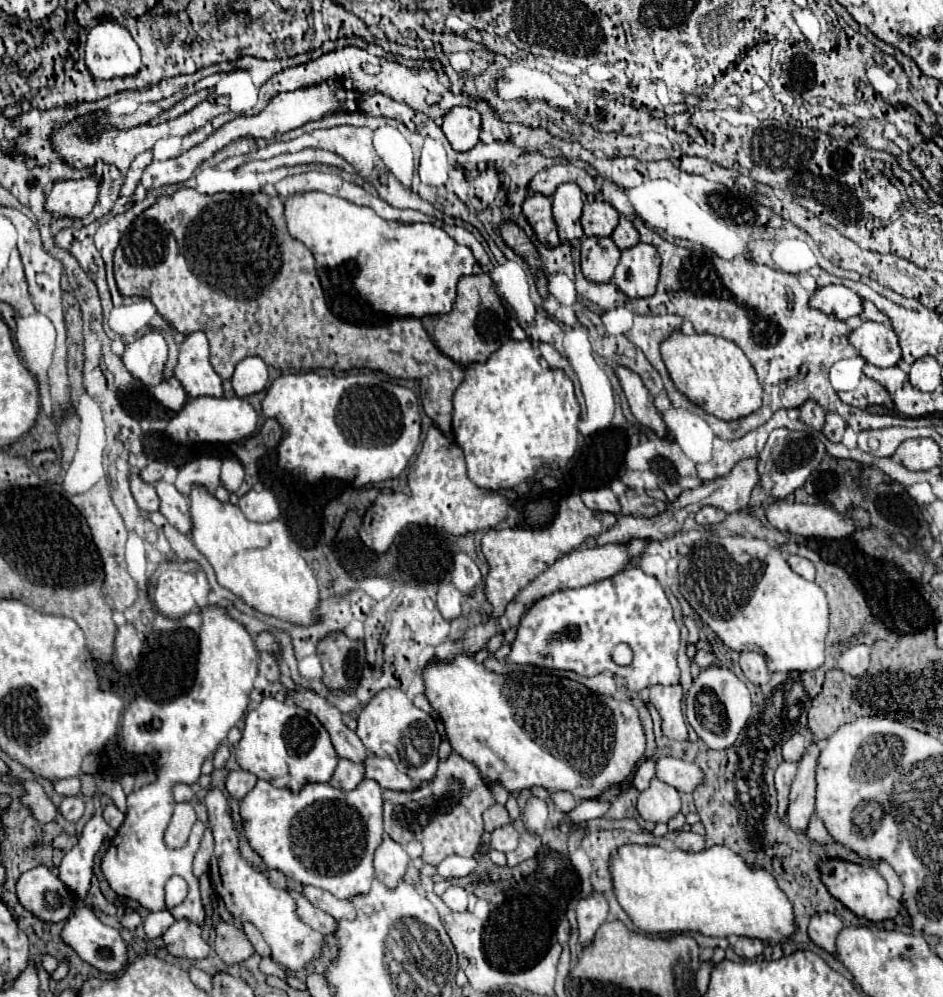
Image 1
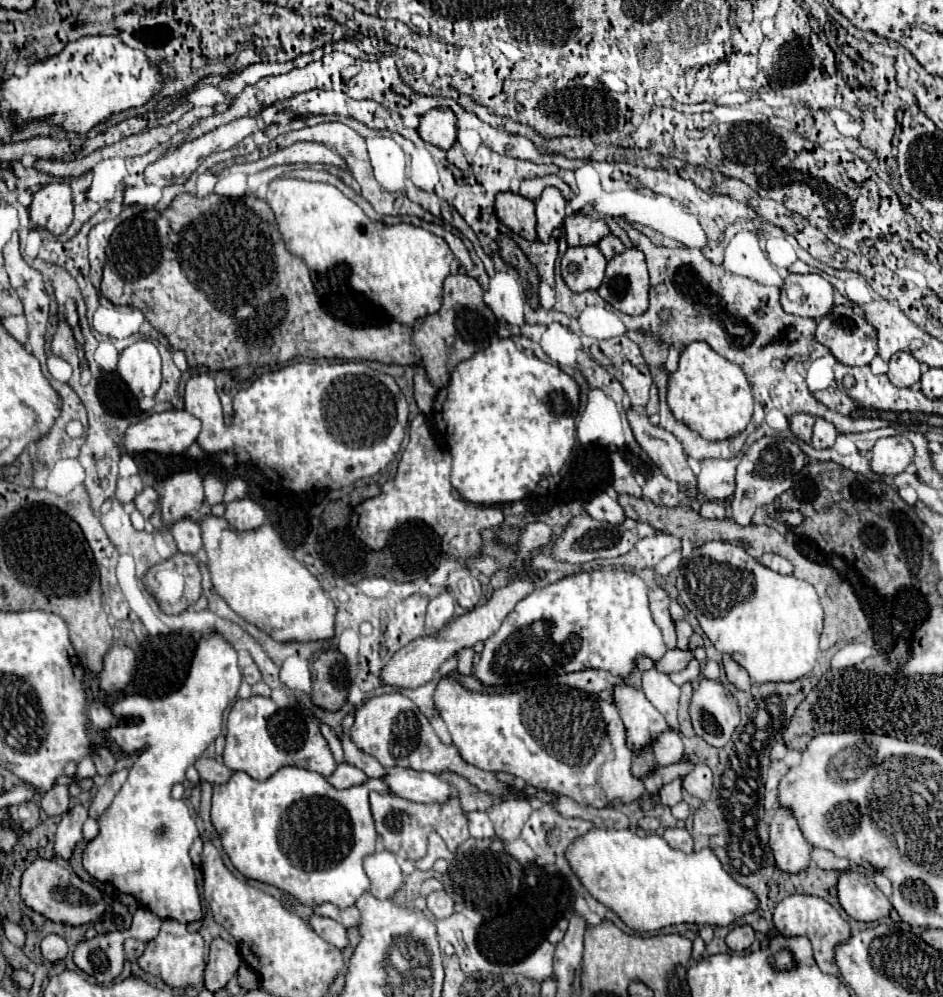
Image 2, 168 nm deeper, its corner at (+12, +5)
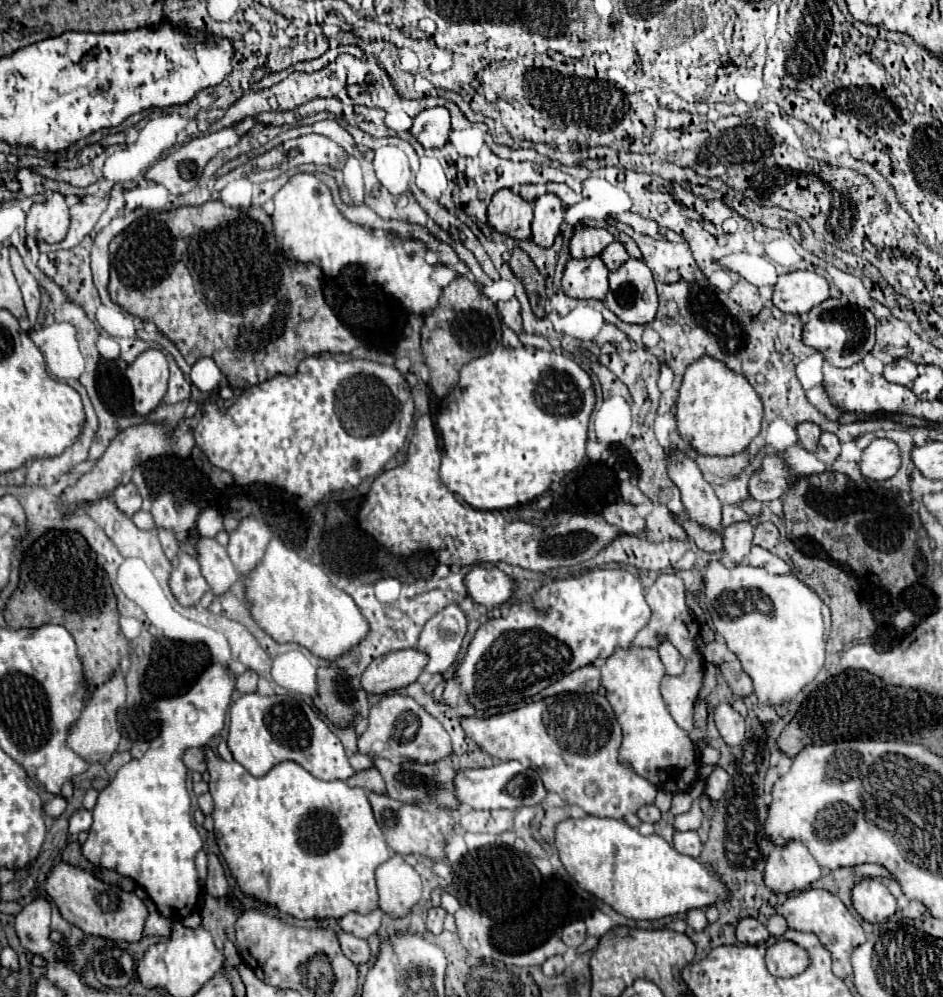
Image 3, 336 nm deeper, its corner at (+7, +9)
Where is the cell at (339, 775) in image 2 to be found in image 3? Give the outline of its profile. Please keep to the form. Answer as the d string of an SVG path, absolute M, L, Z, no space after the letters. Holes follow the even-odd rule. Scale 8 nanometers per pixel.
M367 769L367 771L361 771L353 777L347 779L347 785L349 787L361 787L365 791L373 791L373 793L379 793L379 795L385 795L385 781L381 777L381 773L377 769Z

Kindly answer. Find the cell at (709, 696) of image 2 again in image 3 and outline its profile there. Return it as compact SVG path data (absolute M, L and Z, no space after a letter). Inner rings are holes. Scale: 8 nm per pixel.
M723 703L723 705L715 707L713 719L715 719L715 725L717 725L723 741L729 747L735 747L745 739L745 719L731 705Z

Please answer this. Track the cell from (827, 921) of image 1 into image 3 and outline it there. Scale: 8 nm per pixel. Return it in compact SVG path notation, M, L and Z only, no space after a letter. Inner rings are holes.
M805 889L801 893L789 895L789 899L777 907L777 913L785 917L789 929L811 931L821 939L821 943L833 955L833 973L839 979L845 979L853 973L849 957L851 957L853 949L865 941L865 931L863 931L861 923L849 913L849 909L843 905L843 901L837 895L823 891L823 889Z

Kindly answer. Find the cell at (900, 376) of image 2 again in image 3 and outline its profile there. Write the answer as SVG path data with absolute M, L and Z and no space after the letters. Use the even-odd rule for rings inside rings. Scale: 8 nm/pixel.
M897 359L883 367L883 377L889 383L897 383L897 385L905 385L905 387L911 387L911 383L915 381L917 375L919 375L917 365L913 365L911 361L905 361L905 359Z

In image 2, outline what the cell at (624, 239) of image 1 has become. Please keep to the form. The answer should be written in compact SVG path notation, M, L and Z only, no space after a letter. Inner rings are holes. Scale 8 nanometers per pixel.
M606 235L600 243L598 243L598 249L604 253L604 257L606 259L612 259L616 253L622 253L624 251L624 245L622 245L622 241L616 237L616 235Z

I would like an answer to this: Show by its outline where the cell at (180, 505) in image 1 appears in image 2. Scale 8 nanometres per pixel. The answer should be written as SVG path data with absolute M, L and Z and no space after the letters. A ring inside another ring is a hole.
M182 517L170 525L170 533L178 545L178 551L196 555L202 549L202 537L200 537L200 527L188 517Z

